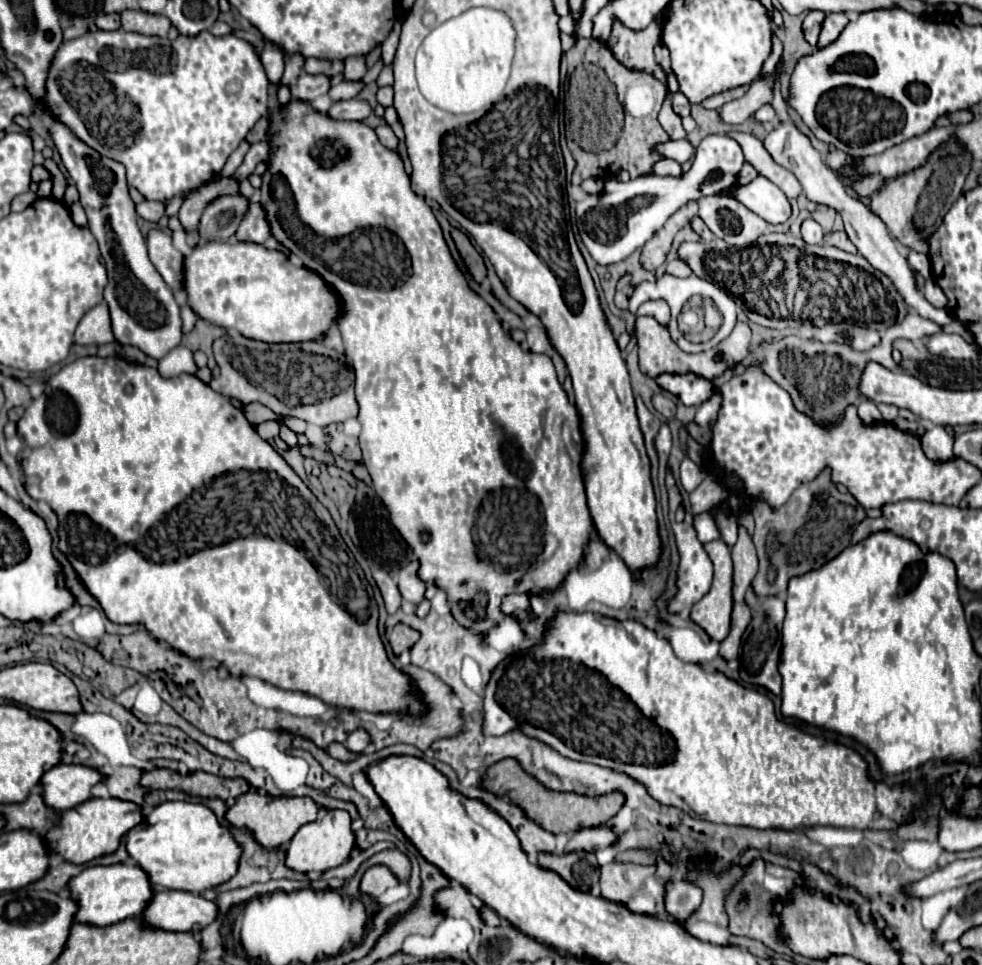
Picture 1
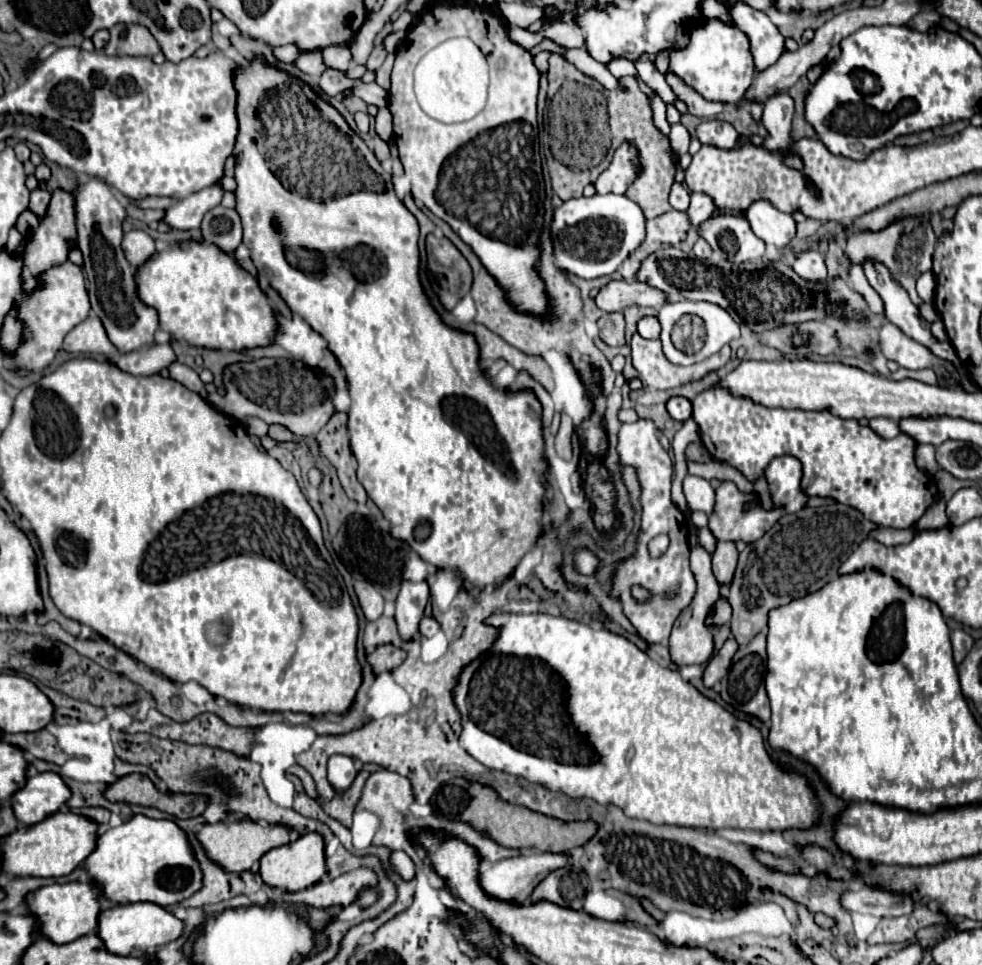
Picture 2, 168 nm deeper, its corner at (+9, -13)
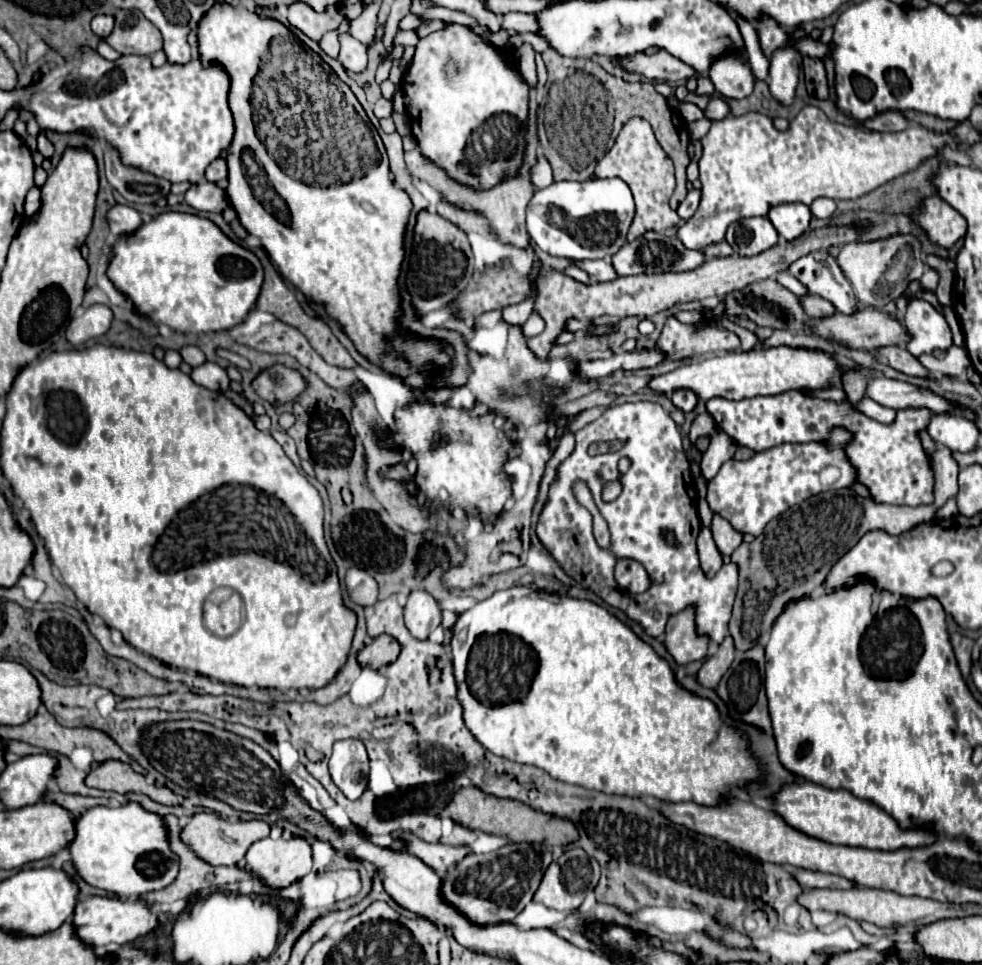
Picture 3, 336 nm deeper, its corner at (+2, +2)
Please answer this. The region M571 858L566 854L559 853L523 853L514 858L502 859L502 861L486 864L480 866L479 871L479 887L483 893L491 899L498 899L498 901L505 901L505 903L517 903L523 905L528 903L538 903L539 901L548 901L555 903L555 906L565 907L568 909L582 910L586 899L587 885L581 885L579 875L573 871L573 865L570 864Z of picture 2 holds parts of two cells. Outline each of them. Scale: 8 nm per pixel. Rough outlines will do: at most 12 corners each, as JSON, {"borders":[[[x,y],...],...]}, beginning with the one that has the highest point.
{"borders":[[[523,853],[481,865],[491,899],[523,905],[566,854]],[[573,865],[551,871],[530,902],[582,910],[587,885]]]}

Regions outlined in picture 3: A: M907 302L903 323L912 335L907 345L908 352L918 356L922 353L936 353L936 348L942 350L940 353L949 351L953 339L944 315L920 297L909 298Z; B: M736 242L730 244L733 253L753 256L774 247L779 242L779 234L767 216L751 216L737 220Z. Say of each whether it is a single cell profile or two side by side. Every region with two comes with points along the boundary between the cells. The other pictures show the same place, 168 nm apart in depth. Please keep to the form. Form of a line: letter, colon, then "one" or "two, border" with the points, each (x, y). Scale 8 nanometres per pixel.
A: one
B: one

